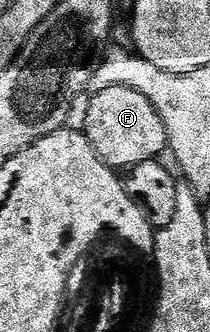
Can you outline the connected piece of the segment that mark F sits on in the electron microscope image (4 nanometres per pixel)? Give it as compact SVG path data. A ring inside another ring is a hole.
M117 84L94 93L85 114L83 130L96 149L116 170L138 167L166 151L165 124L148 95L134 85Z

